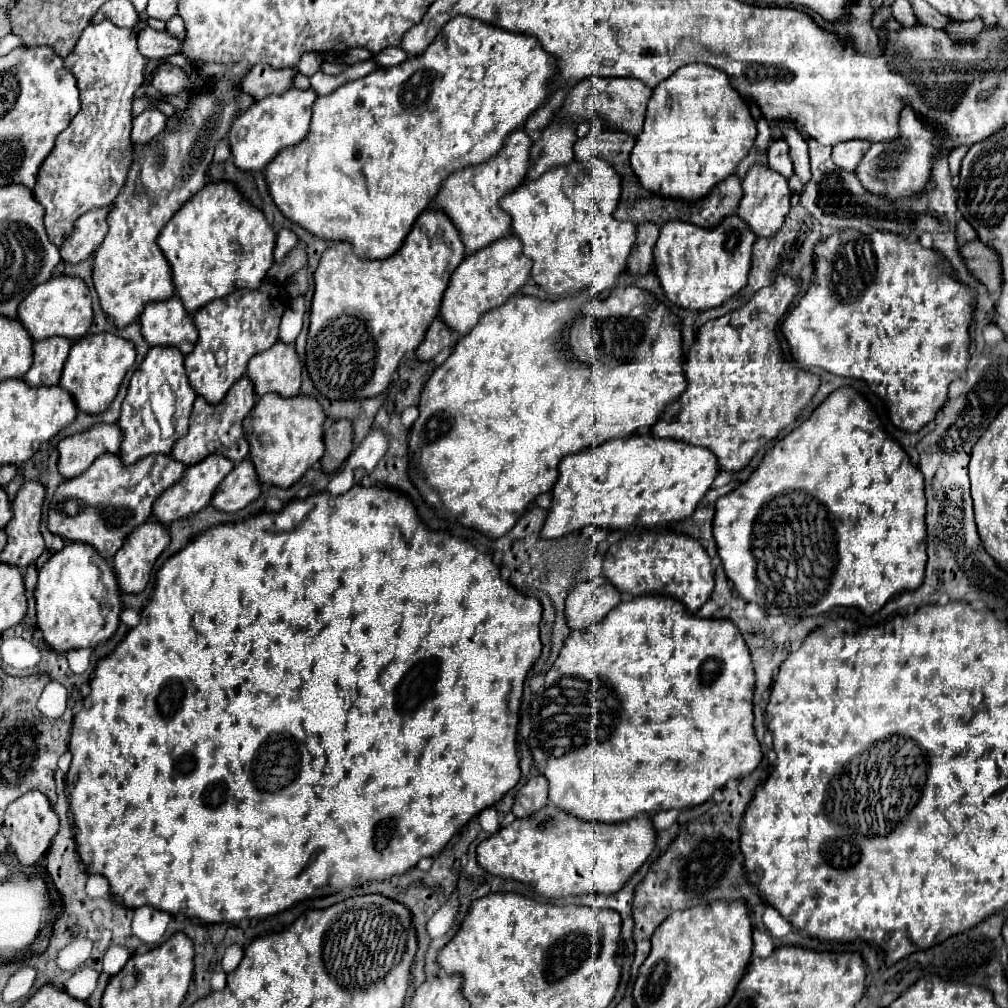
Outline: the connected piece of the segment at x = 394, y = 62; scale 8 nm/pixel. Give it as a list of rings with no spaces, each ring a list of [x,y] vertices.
[[[392,46],[392,48],[386,48],[386,52],[376,54],[374,58],[376,58],[376,62],[380,66],[398,66],[398,64],[402,64],[408,58],[408,54],[402,52],[400,46]]]

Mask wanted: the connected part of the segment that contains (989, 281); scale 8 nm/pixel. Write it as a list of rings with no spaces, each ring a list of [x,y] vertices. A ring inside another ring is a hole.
[[[972,240],[968,244],[962,244],[958,248],[960,256],[966,262],[968,272],[980,280],[986,288],[992,300],[998,298],[998,292],[1002,288],[1002,272],[1000,272],[1000,264],[998,264],[998,254],[992,252],[992,248],[986,248],[986,244]]]

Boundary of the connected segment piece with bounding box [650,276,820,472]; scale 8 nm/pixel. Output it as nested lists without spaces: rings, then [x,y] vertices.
[[[778,276],[742,308],[706,322],[682,366],[688,386],[652,426],[652,436],[708,448],[714,452],[720,472],[738,472],[748,466],[760,446],[790,426],[820,386],[816,374],[786,362],[780,352],[776,326],[796,294],[796,280]]]

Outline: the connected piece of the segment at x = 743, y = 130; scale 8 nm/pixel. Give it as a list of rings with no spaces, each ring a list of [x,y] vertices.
[[[686,64],[670,78],[660,82],[648,100],[644,130],[638,134],[630,152],[630,166],[640,184],[654,196],[696,202],[734,172],[738,162],[752,150],[756,138],[756,122],[742,96],[730,86],[722,70],[706,64]]]

